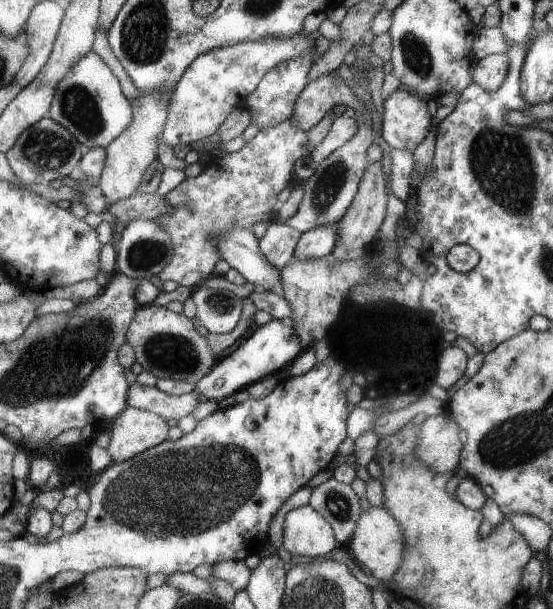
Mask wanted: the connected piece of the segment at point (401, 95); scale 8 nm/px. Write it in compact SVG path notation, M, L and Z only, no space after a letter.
M396 90L383 105L382 140L393 148L408 148L415 152L432 129L427 100L418 98L407 90Z

